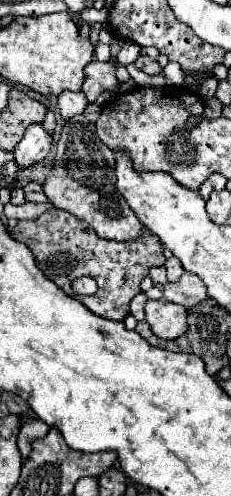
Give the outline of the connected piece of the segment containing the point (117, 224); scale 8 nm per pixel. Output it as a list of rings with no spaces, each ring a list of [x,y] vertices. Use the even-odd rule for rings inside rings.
[[[88,104],[84,114],[68,120],[60,132],[60,140],[56,144],[54,168],[52,174],[42,182],[42,190],[48,196],[48,202],[54,208],[66,210],[76,218],[88,222],[92,230],[100,238],[114,240],[132,240],[140,236],[142,224],[136,220],[136,214],[130,210],[126,200],[116,190],[116,158],[114,152],[102,144],[96,136],[96,120],[100,116],[100,106]]]

